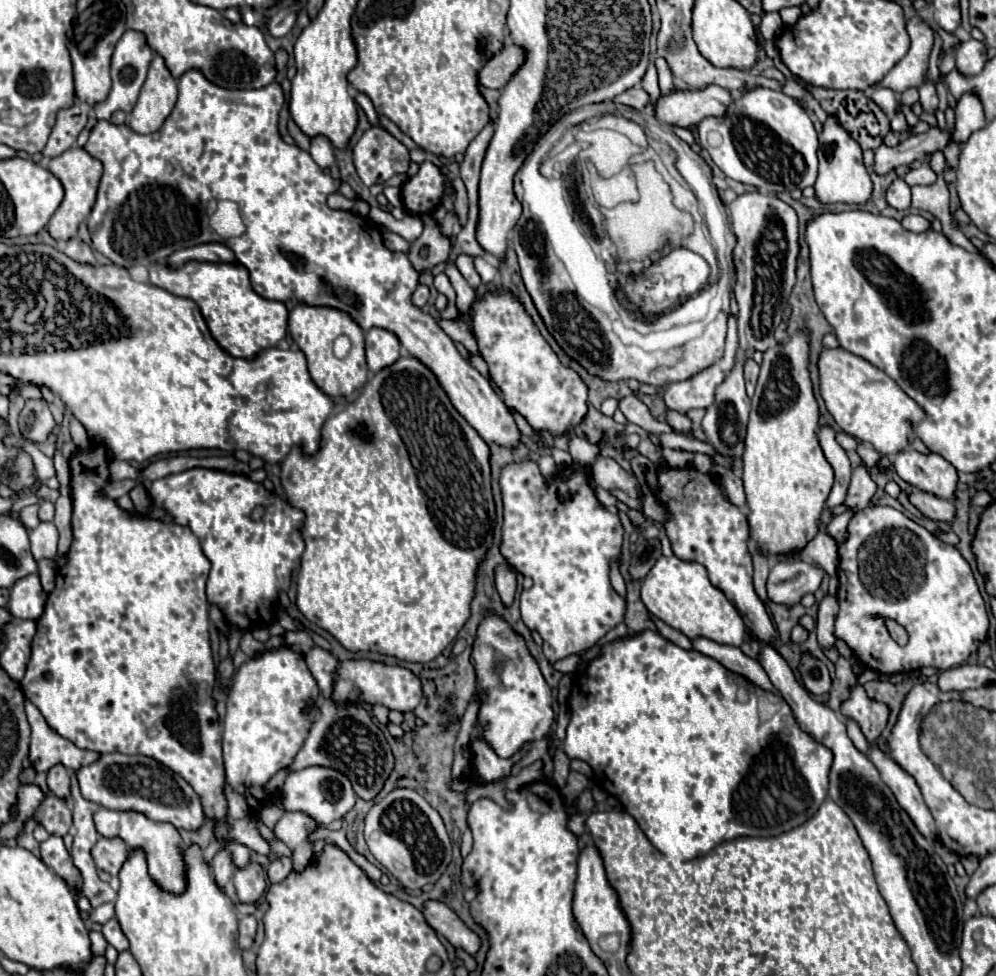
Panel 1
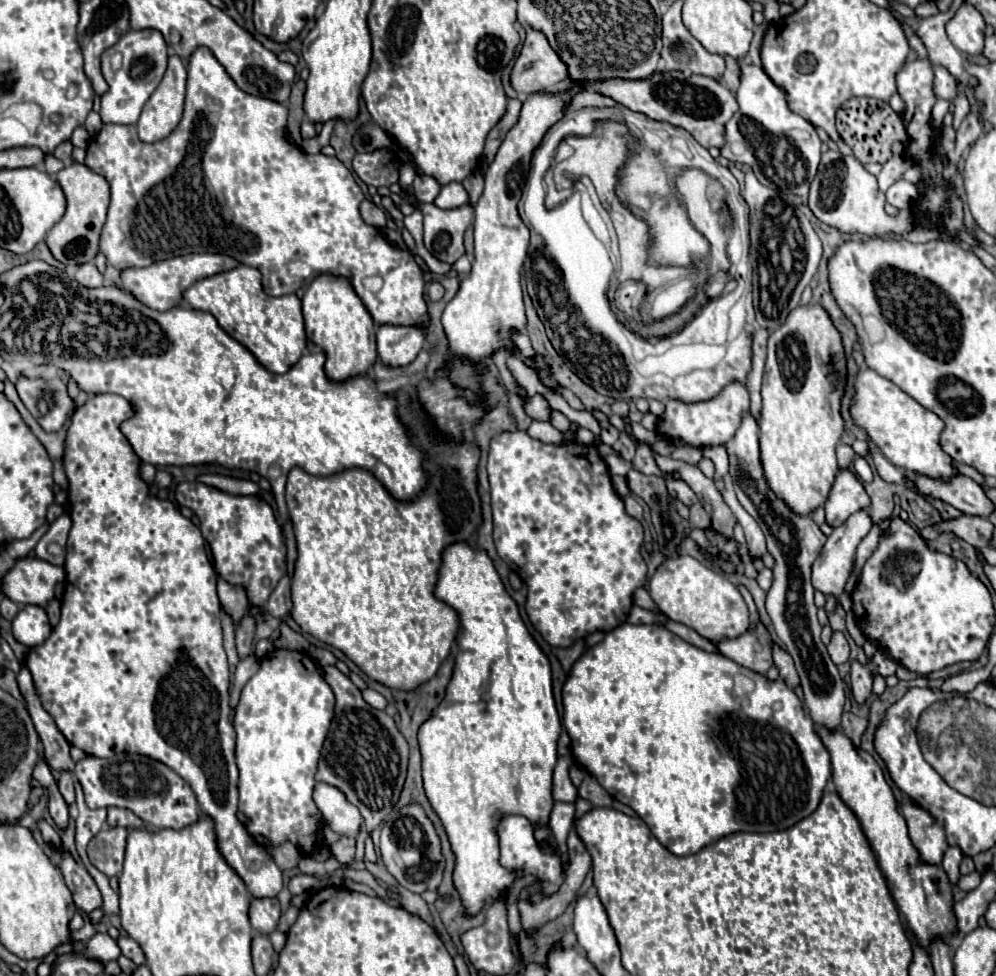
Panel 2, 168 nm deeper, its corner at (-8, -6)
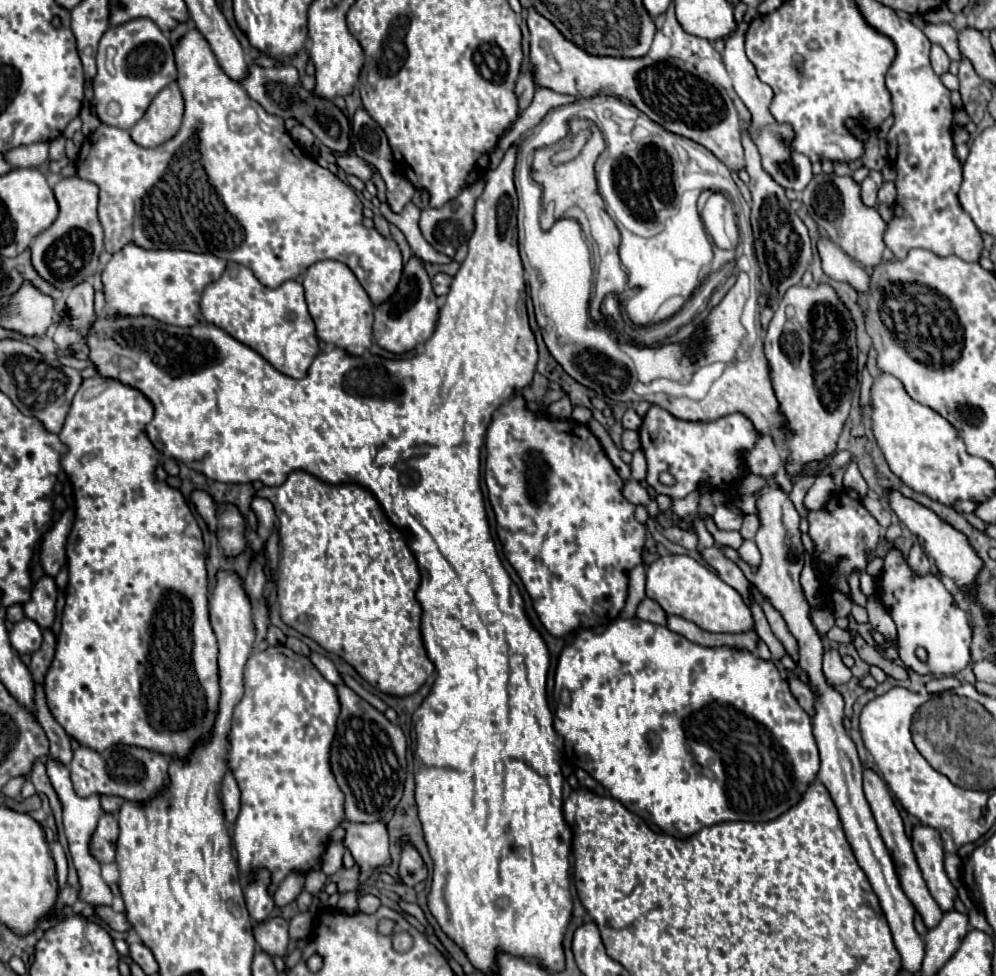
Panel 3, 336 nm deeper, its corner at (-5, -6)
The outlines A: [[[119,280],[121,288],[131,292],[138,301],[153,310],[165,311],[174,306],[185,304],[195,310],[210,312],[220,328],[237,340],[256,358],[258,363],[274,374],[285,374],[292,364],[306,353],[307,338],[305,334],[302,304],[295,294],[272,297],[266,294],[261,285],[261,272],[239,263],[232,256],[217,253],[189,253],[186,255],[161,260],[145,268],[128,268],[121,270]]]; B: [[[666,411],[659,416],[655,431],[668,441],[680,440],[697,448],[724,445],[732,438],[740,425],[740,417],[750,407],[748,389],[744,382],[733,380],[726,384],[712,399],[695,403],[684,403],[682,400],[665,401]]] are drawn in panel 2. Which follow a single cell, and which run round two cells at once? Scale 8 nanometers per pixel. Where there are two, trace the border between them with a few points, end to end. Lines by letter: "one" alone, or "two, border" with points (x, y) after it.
A: two, border (239, 265), (226, 271), (207, 275), (192, 283), (181, 294), (183, 303)
B: one

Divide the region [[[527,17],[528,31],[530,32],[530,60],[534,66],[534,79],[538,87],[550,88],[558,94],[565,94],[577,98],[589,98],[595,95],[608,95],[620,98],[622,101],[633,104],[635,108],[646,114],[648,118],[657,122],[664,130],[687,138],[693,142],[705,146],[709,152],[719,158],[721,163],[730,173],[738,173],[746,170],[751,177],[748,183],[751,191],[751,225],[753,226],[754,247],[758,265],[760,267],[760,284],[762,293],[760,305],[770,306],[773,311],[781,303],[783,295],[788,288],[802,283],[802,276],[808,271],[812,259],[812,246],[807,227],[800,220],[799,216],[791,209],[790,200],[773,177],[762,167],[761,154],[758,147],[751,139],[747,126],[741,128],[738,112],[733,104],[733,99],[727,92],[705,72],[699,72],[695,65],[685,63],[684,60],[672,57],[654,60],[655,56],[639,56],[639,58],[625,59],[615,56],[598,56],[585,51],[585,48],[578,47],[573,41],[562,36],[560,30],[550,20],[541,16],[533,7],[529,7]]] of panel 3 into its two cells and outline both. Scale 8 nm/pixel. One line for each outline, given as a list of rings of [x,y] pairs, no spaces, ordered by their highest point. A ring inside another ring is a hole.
[[[529,7],[527,17],[528,31],[530,32],[530,60],[534,66],[534,79],[538,87],[550,88],[558,94],[565,94],[577,98],[589,98],[595,95],[608,95],[620,98],[622,101],[633,104],[635,108],[646,114],[648,118],[657,122],[664,130],[687,138],[705,146],[709,152],[719,158],[730,173],[746,170],[744,149],[741,140],[741,125],[733,99],[727,92],[705,72],[699,72],[695,65],[685,63],[684,60],[672,57],[654,60],[655,56],[639,56],[639,58],[625,59],[615,56],[598,56],[578,47],[573,41],[562,36],[560,30],[550,20],[541,16],[533,7]]]
[[[747,126],[741,131],[742,146],[747,174],[751,177],[748,183],[751,191],[751,225],[753,226],[754,247],[760,267],[760,284],[762,293],[760,305],[770,306],[773,311],[781,303],[788,288],[802,283],[802,276],[808,271],[812,259],[812,246],[807,227],[799,216],[791,209],[790,200],[773,177],[762,167],[761,154],[751,139]]]

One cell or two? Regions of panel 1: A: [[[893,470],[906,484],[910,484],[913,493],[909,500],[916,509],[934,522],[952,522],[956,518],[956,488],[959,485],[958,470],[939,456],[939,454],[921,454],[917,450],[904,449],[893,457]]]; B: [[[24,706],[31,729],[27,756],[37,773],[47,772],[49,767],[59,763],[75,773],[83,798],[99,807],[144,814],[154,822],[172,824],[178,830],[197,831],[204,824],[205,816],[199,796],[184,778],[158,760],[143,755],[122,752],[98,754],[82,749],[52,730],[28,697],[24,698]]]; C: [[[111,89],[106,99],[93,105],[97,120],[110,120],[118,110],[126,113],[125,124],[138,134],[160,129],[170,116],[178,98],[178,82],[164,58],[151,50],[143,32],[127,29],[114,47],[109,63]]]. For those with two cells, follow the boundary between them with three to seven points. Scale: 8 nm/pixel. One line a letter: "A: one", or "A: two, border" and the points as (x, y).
A: two, border (913, 489), (917, 488), (953, 502)
B: two, border (100, 754), (93, 761), (80, 766), (74, 772)
C: two, border (154, 52), (146, 77), (139, 89), (137, 99), (127, 115)

